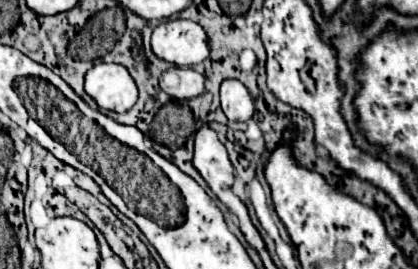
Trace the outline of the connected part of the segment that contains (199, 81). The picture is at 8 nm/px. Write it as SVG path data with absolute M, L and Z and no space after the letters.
M171 66L169 70L165 70L161 74L159 84L161 84L161 90L169 98L173 98L181 104L187 100L193 100L205 92L205 76L195 72L193 68Z

